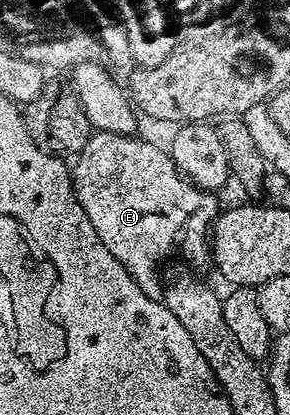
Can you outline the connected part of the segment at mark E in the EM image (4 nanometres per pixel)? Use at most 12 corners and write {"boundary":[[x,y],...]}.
{"boundary":[[91,132],[74,194],[140,291],[182,237],[211,256],[220,204],[138,135]]}

